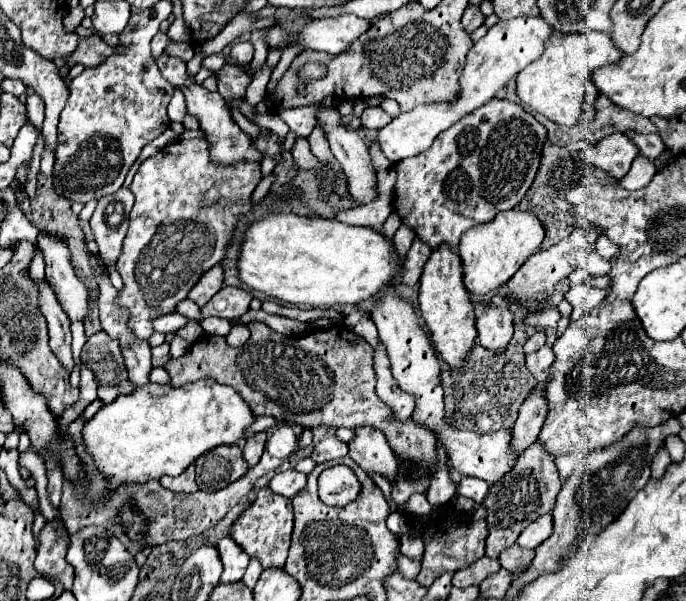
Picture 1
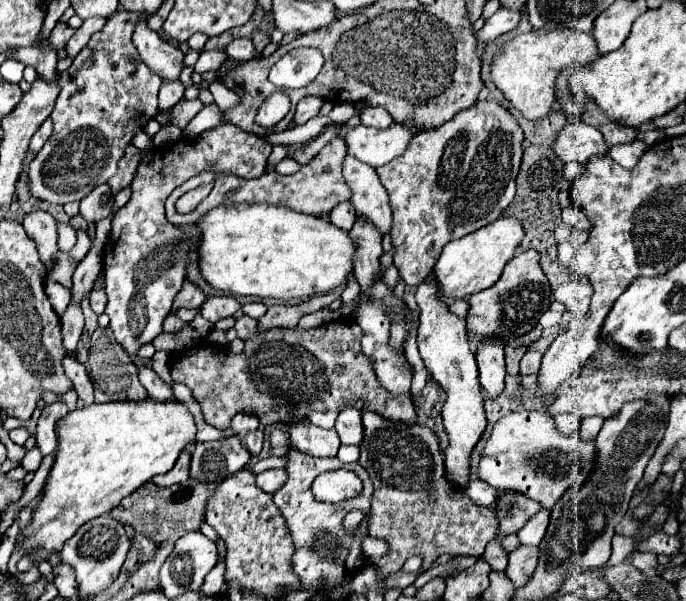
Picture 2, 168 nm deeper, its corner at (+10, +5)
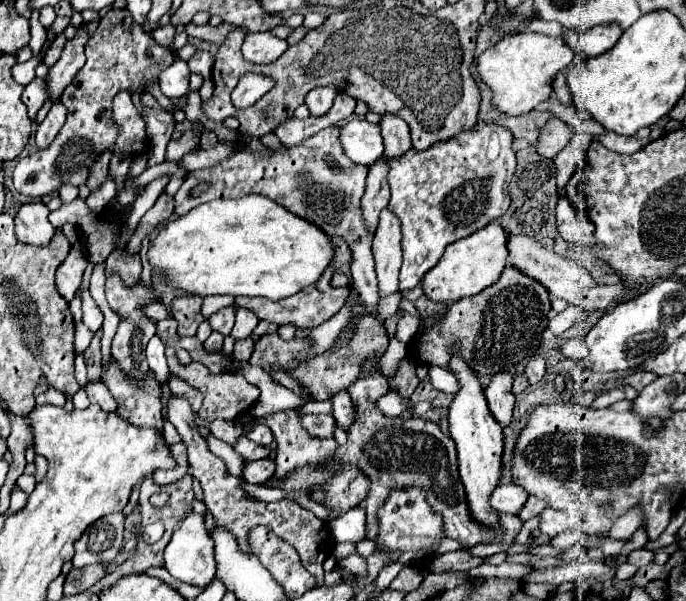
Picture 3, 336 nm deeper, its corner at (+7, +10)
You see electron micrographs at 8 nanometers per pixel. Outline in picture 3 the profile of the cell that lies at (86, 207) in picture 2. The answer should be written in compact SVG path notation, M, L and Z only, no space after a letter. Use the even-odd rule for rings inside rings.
M111 152L103 154L103 158L99 158L99 162L95 162L95 166L91 166L91 178L87 180L87 186L89 186L91 192L95 192L107 180L107 176L109 176L109 170L107 170L109 158L111 158Z

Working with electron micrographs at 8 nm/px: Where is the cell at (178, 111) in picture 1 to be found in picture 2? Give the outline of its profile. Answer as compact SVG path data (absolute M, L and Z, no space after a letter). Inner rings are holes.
M176 81L176 83L162 83L160 87L160 109L164 111L170 111L184 95L184 85L182 81Z

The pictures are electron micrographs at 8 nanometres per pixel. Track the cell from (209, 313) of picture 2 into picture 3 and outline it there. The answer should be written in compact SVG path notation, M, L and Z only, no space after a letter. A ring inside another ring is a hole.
M235 306L221 308L221 310L217 310L215 314L209 316L211 328L221 332L221 334L229 334L231 328L233 328L233 322L235 322Z

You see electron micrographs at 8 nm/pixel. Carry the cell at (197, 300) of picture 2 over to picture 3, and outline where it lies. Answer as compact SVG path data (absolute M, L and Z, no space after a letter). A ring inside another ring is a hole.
M181 296L181 298L173 300L171 314L179 322L179 328L177 328L179 336L195 336L199 324L205 320L199 312L201 302L203 302L203 298L199 298L199 296Z

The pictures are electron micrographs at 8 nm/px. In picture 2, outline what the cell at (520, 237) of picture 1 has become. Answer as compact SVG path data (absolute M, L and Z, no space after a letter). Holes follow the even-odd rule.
M500 217L488 227L482 227L472 235L448 243L434 267L434 279L438 281L440 293L452 299L466 299L478 291L492 287L500 279L504 265L514 257L514 251L520 245L522 237L524 227L518 223L518 219Z

